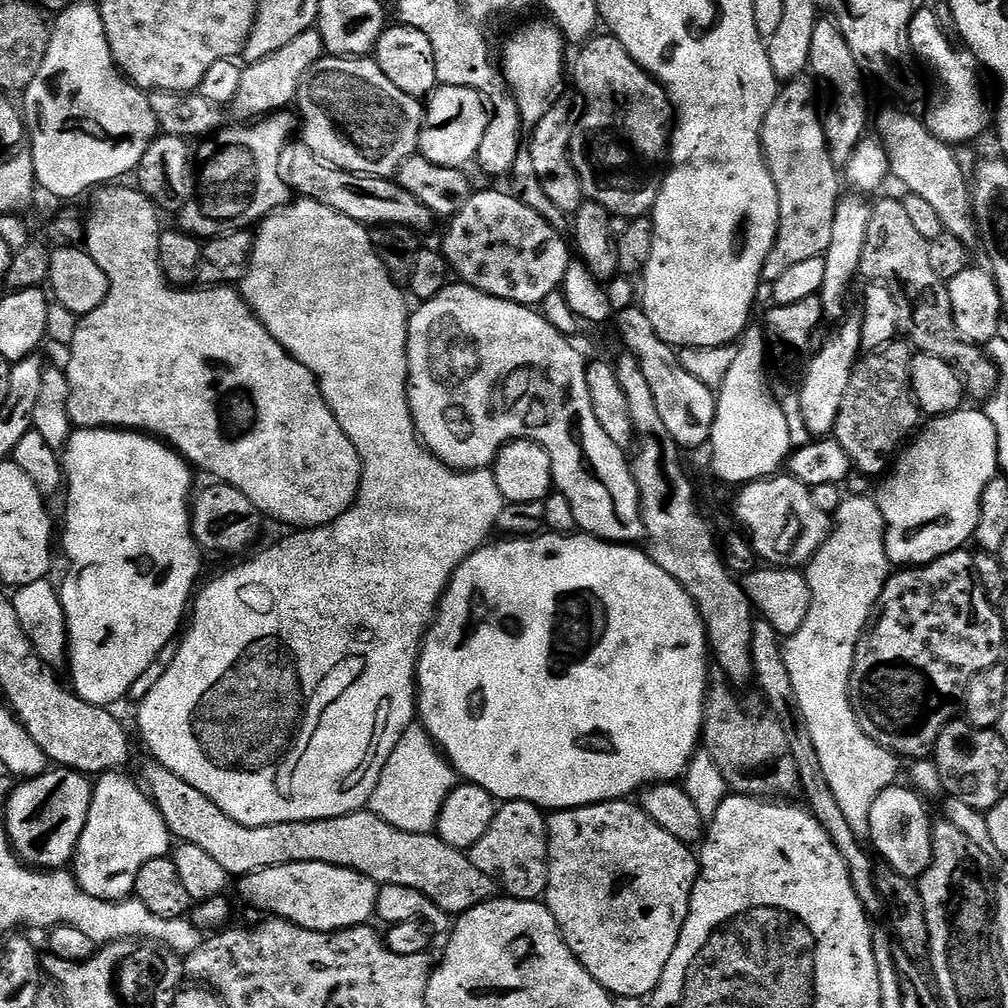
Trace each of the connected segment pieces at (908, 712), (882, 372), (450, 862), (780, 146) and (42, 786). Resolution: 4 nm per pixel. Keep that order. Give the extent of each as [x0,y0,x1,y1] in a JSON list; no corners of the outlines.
[[848,550,1004,762],[834,343,921,476],[142,758,497,914],[760,78,842,282],[7,770,93,870]]

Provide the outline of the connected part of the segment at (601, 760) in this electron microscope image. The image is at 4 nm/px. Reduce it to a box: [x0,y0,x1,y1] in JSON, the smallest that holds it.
[416,534,706,810]

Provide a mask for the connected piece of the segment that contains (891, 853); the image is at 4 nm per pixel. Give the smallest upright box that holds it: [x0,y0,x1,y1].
[870,786,934,878]

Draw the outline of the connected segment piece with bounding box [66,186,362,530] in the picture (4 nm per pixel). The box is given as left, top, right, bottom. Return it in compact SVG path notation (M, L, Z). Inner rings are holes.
M104 186L99 189L96 193L96 201L92 204L92 217L86 220L86 240L88 236L88 244L86 243L86 251L88 255L94 258L94 262L98 262L98 266L102 270L102 274L106 274L108 279L108 296L102 302L102 306L98 306L98 310L94 310L90 314L86 314L77 324L80 324L76 328L76 333L72 336L72 349L68 352L68 366L66 365L66 373L68 378L69 386L69 398L68 398L68 416L71 423L76 428L118 428L121 430L139 430L149 436L157 437L169 444L170 447L176 449L189 464L192 465L193 469L199 470L200 468L204 472L209 472L212 478L215 478L221 484L229 484L234 486L238 490L242 490L242 494L246 494L246 498L250 498L250 502L254 502L254 506L263 514L265 517L268 516L272 520L277 520L280 524L289 524L289 529L292 530L303 530L305 528L320 528L324 524L333 524L338 517L342 514L346 514L346 510L352 504L356 502L356 495L360 489L360 470L361 462L358 450L354 446L354 442L350 442L350 438L346 438L346 434L342 430L342 426L338 426L338 422L334 418L334 414L330 410L330 406L324 401L324 396L320 392L320 387L316 381L316 376L306 366L302 366L302 362L298 362L293 356L291 356L283 346L271 334L266 330L266 326L256 316L252 308L247 304L243 298L243 295L235 287L232 286L196 286L191 290L185 290L180 286L173 286L169 284L167 278L164 276L164 271L160 265L160 259L158 258L158 238L162 231L162 225L156 215L158 215L158 209L143 192L137 190L135 187L132 188L116 188L120 186Z

